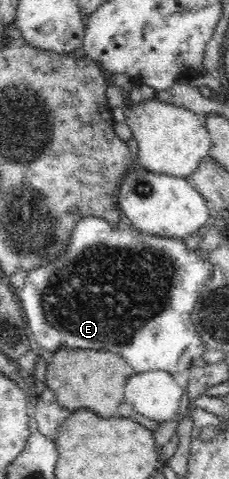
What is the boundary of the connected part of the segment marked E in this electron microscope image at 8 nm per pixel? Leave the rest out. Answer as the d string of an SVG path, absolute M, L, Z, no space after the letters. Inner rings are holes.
M91 215L83 217L83 219L79 219L75 223L75 229L71 233L71 245L67 247L67 251L59 259L55 259L49 265L44 264L42 267L29 271L27 283L25 283L25 287L23 287L17 297L18 300L21 300L21 305L29 322L27 328L33 339L40 345L41 350L53 352L59 349L105 350L123 356L136 373L157 370L174 374L175 372L184 372L189 369L193 360L201 357L206 349L201 336L197 334L195 326L193 326L192 313L199 295L203 293L203 289L211 281L211 277L213 277L213 265L207 260L205 254L202 251L189 249L183 240L143 233L127 221L115 227L108 221Z

